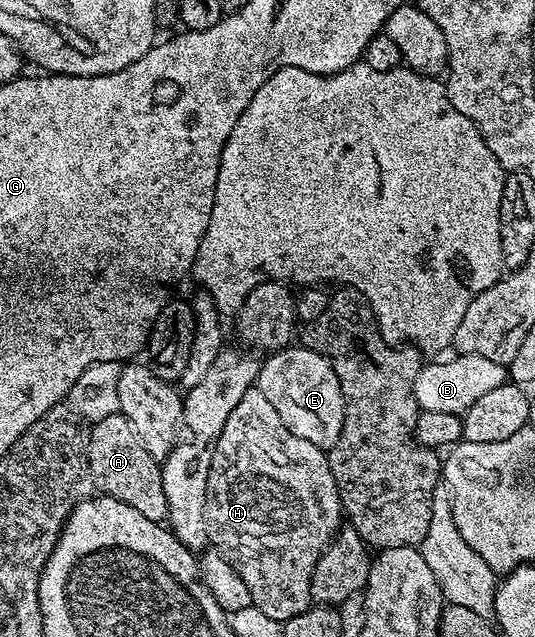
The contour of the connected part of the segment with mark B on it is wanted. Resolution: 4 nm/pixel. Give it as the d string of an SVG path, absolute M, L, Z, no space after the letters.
M457 354L444 363L423 364L415 379L415 401L426 412L463 416L487 392L507 382L507 366L482 355Z

